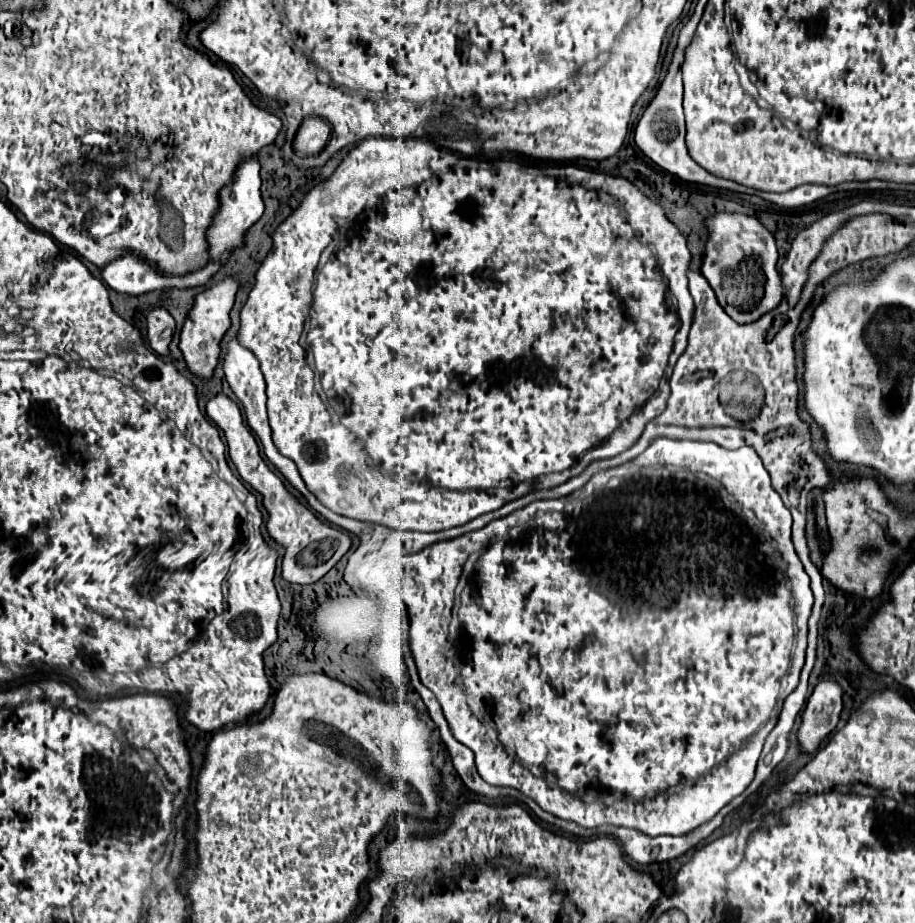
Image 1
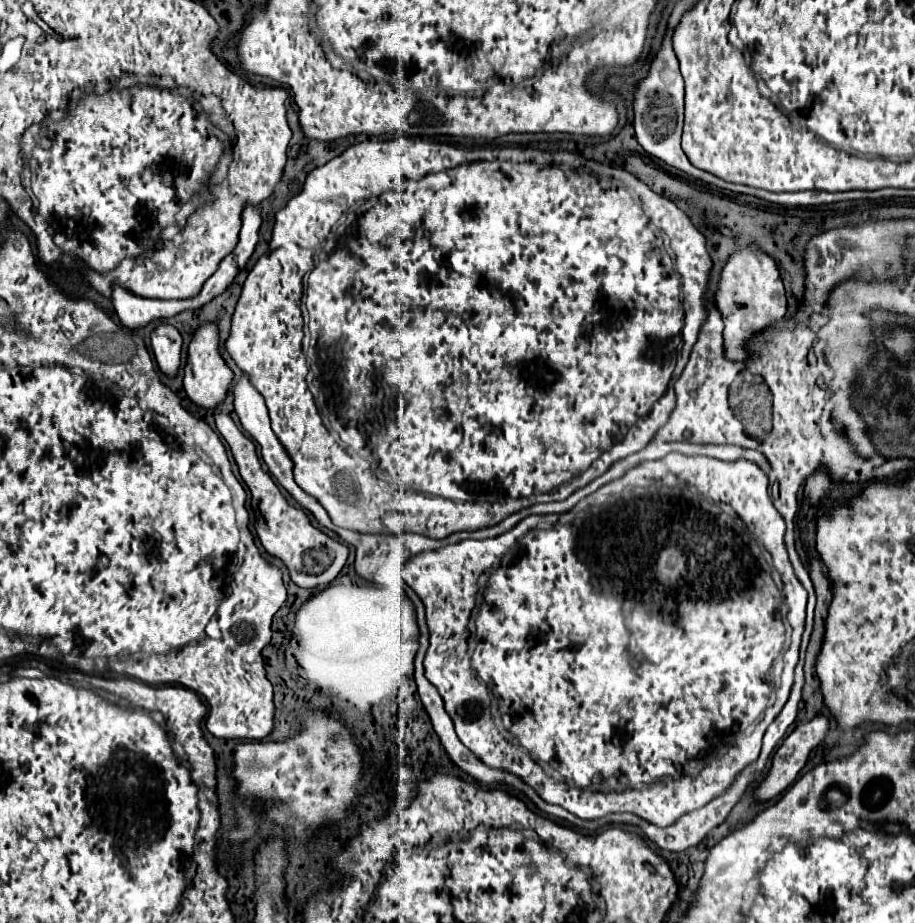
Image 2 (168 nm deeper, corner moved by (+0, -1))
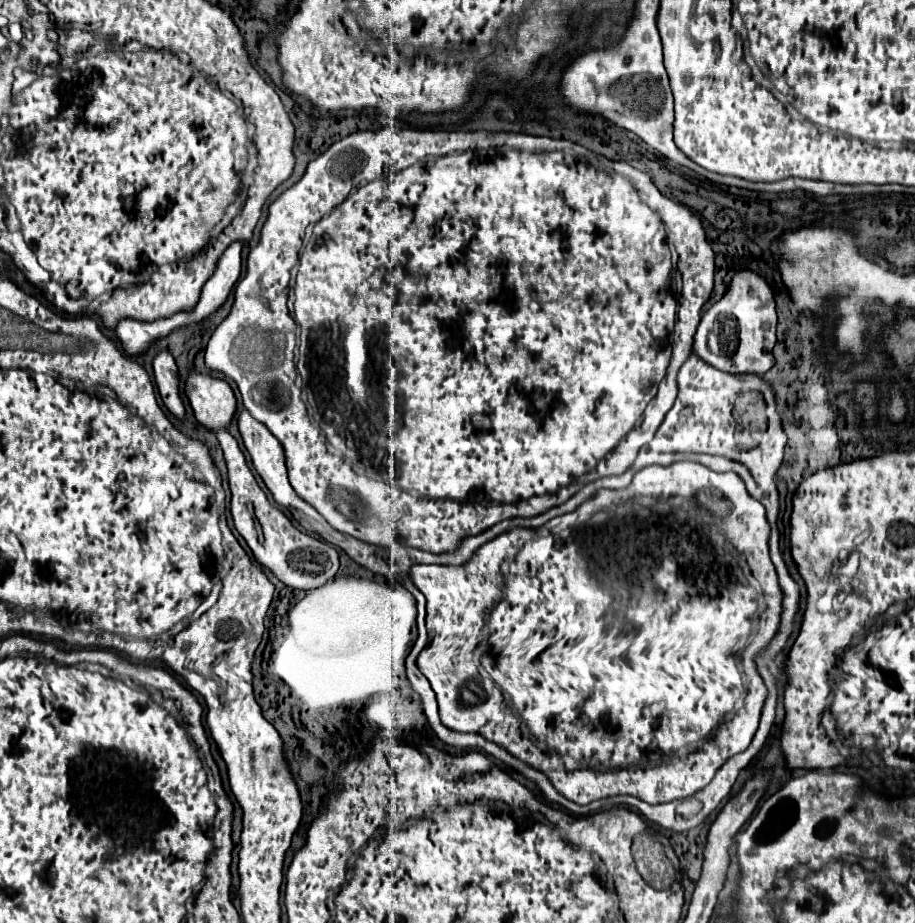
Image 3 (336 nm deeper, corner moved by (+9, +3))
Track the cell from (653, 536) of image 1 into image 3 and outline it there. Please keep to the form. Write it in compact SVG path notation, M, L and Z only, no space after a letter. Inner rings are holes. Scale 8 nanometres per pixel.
M680 461L675 462L669 466L661 466L661 465L651 465L645 467L638 472L636 472L636 476L634 476L634 480L630 483L628 488L619 489L619 490L611 490L611 489L601 489L596 494L590 498L589 500L582 503L577 509L576 512L572 512L572 514L564 514L564 516L558 516L558 518L552 518L550 522L546 522L542 528L536 528L536 530L526 530L526 528L512 528L512 530L508 530L508 532L504 532L504 534L500 534L498 538L494 538L492 542L488 542L488 544L482 544L478 550L476 550L476 554L468 560L468 562L464 562L464 564L460 564L460 566L444 566L444 564L414 564L412 568L410 568L410 580L414 582L414 586L424 594L424 598L426 598L426 628L428 628L428 646L420 652L420 656L418 656L418 668L420 668L420 672L430 680L430 684L432 684L432 690L436 692L436 700L438 700L438 708L440 708L440 720L442 720L442 724L444 726L448 726L450 730L456 730L456 732L476 732L476 734L480 734L480 736L484 736L486 740L490 740L490 742L494 742L494 744L498 744L498 746L502 746L504 750L510 750L510 754L514 756L514 758L518 758L518 760L522 760L522 762L526 762L528 766L532 766L532 768L536 768L536 770L540 770L540 772L544 772L546 776L548 776L548 780L552 782L554 787L562 794L562 796L566 796L566 798L570 798L572 802L576 802L576 804L590 804L590 802L594 802L594 800L600 800L600 798L608 798L608 796L616 796L616 794L630 794L630 796L636 796L636 798L642 798L646 804L666 804L666 802L672 802L672 800L682 800L682 798L688 798L690 794L696 794L698 790L702 790L712 778L714 778L714 774L716 774L716 770L730 758L730 756L734 756L734 754L738 754L738 752L742 752L742 750L746 750L748 748L748 744L752 742L752 736L756 734L756 730L758 730L758 724L760 724L760 716L762 716L762 706L764 706L764 700L766 700L766 696L768 696L768 690L766 690L766 686L764 686L764 680L760 678L760 674L758 674L758 670L756 670L756 664L754 664L754 658L756 658L756 654L760 652L760 650L764 650L770 642L772 642L772 638L780 632L780 622L782 622L782 590L780 588L777 573L775 571L775 567L770 559L769 554L769 546L768 540L770 538L770 524L768 524L768 520L766 520L766 510L764 510L764 506L758 502L758 500L754 500L750 494L748 494L748 490L740 490L740 502L730 502L730 512L734 512L734 522L724 522L724 520L728 520L728 516L730 516L730 512L724 516L724 518L720 518L722 522L720 522L720 526L722 526L722 530L724 530L724 534L730 538L730 542L742 552L738 552L730 542L728 542L728 538L724 536L724 542L720 542L720 538L718 538L718 534L714 532L714 530L710 530L710 528L718 528L718 526L714 526L714 522L712 522L712 526L710 526L710 519L705 517L703 513L710 513L710 488L704 488L704 490L700 490L698 492L698 504L697 504L697 494L696 498L690 498L690 474L698 474L698 470L702 470L702 464L698 464L698 462L688 462ZM649 502L649 506L648 506ZM612 504L614 508L612 508ZM645 504L645 506L644 506ZM611 507L611 510L602 510L602 508ZM600 511L600 512L599 512ZM678 518L678 520L676 520ZM696 528L706 528L706 530L698 530L698 536L696 536ZM702 542L702 544L700 544ZM700 546L702 548L714 548L714 546L724 546L724 552L722 552L722 556L720 554L716 554L716 552L700 552ZM730 554L734 554L734 556L730 556ZM510 556L514 556L512 558L512 562L508 562L508 572L506 574L500 574L500 564L506 560L506 558L510 558ZM744 557L746 559L746 563L748 563L748 568L740 568L740 566L744 566ZM734 558L738 558L738 562L734 560ZM752 570L752 572L751 572ZM755 580L755 588L754 590L752 586L750 586L750 582ZM502 592L502 594L500 594ZM498 594L500 594L500 598L498 598ZM766 598L766 601L765 599ZM496 602L496 604L494 604ZM768 602L768 612L761 616L764 612L758 615L758 607L765 606L767 607ZM490 606L494 606L492 608L492 612L486 616L486 610L490 610ZM484 616L486 616L486 626L488 626L488 630L490 630L490 636L488 636L488 642L486 642L486 646L484 646L484 652L482 652L482 658L476 654L476 646L480 644L480 640L482 638L486 638L486 630L484 630ZM764 618L764 620L762 620ZM760 619L760 624L758 624L758 634L754 636L754 640L750 642L750 634L752 634L752 628L756 626L756 622ZM764 622L764 624L762 624ZM750 642L750 644L748 644ZM748 644L748 646L746 646ZM746 648L746 650L744 650ZM744 650L744 652L742 652ZM740 652L742 652L742 668L740 668ZM482 666L484 668L482 668ZM484 670L490 674L490 678L496 682L488 682L486 678L484 678ZM744 670L744 672L742 672ZM744 674L746 674L746 680L744 680ZM746 684L748 684L748 690L746 690ZM500 688L500 690L498 690ZM502 692L506 692L508 696L510 696L510 706L512 706L512 710L518 714L518 718L514 718L514 714L510 714L510 706L506 706L506 698L502 698ZM748 694L748 696L746 696ZM728 714L732 714L730 718L726 718ZM724 718L726 718L726 722L724 722ZM518 720L520 720L520 724L522 726L526 726L528 728L528 732L530 732L530 736L536 740L536 742L540 742L538 744L538 750L534 750L534 746L530 746L530 742L526 742L526 738L530 738L528 734L518 734ZM722 724L722 728L718 728ZM718 728L718 730L716 730ZM716 734L716 736L714 736ZM708 736L714 736L714 738L710 738L710 740L706 740ZM702 740L706 740L706 742L702 742ZM542 744L546 744L550 750L554 750L556 754L560 754L560 756L564 756L564 758L572 758L572 760L578 760L578 762L584 762L584 766L588 768L588 770L570 770L570 766L566 766L566 760L562 760L562 762L558 762L558 758L546 758L546 748L542 748ZM694 744L694 748L688 748L688 746L692 746ZM698 744L698 746L696 746ZM682 748L686 748L686 754L682 756L682 754L678 754L678 750L682 750ZM590 770L592 772L596 772L596 774L590 774ZM632 770L632 772L630 772ZM602 772L602 776L598 776Z

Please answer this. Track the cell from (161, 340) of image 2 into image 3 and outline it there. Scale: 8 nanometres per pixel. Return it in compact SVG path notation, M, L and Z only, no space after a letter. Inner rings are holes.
M160 350L154 358L154 380L158 386L158 392L166 404L166 408L182 418L184 416L184 404L178 396L178 368L170 354L170 350Z

